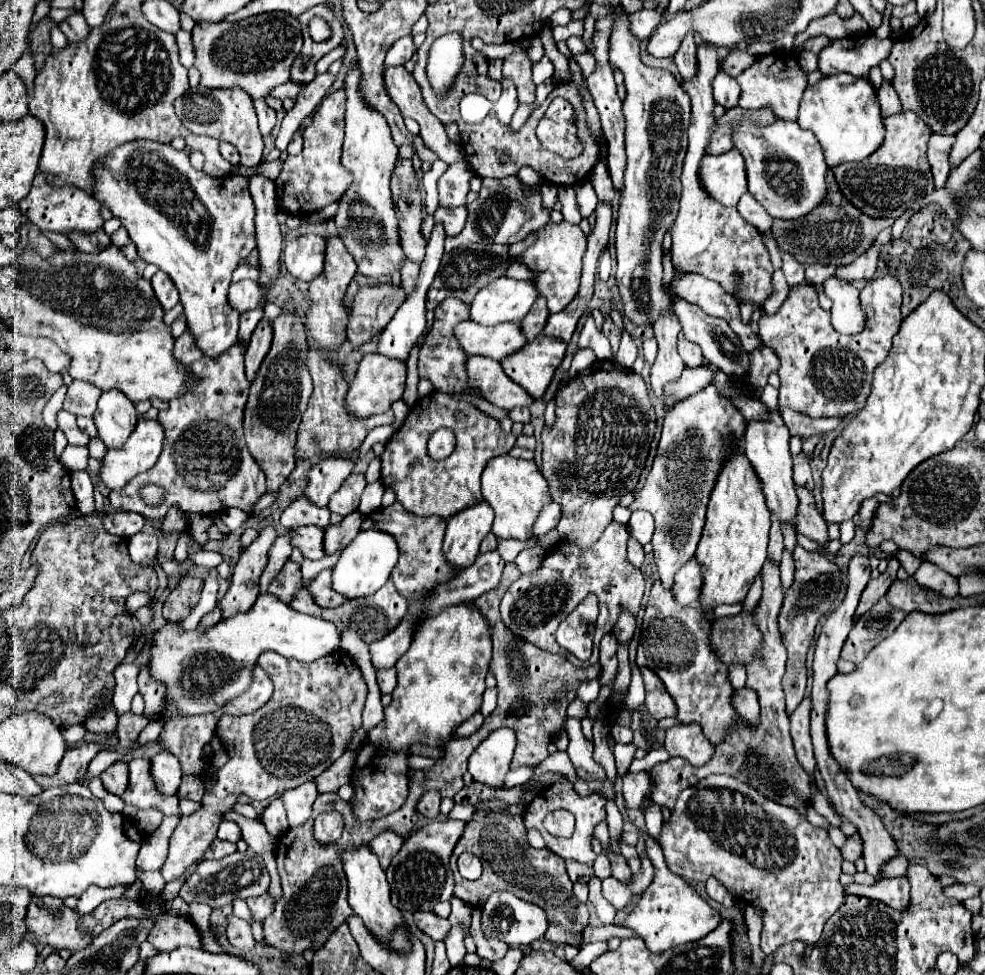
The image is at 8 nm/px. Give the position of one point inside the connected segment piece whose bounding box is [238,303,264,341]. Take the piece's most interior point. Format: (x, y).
(248, 321)

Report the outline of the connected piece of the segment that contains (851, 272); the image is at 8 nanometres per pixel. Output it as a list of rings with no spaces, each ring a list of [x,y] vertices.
[[[891,227],[882,230],[872,247],[860,255],[856,261],[852,261],[850,265],[842,267],[836,271],[838,277],[846,279],[846,281],[854,281],[854,279],[866,279],[870,281],[876,273],[876,265],[878,265],[878,255],[880,255],[880,249],[892,239]]]

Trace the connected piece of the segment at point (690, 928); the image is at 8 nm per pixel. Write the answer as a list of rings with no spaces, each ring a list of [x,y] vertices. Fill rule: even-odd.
[[[644,833],[644,841],[646,841],[646,853],[648,853],[650,861],[654,863],[656,875],[654,875],[654,881],[644,891],[638,907],[624,921],[624,927],[634,929],[646,941],[646,945],[652,953],[662,953],[670,947],[706,937],[712,929],[716,929],[720,925],[722,915],[714,913],[714,909],[708,905],[708,901],[702,899],[690,883],[686,883],[682,877],[676,877],[674,873],[668,871],[660,843],[652,835]]]

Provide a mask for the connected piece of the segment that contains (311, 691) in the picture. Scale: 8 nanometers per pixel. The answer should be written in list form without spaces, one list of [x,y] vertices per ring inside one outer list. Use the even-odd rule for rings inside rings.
[[[338,649],[336,653],[330,653],[318,661],[312,663],[302,663],[294,659],[280,657],[278,653],[266,651],[260,655],[258,665],[266,671],[266,675],[274,683],[274,695],[266,705],[256,709],[256,713],[242,715],[242,717],[230,717],[224,715],[218,721],[216,735],[222,741],[224,751],[228,753],[228,763],[218,771],[220,777],[216,785],[204,793],[202,799],[202,809],[196,811],[190,817],[182,817],[178,827],[174,829],[170,837],[170,847],[168,847],[168,859],[162,867],[162,877],[166,883],[180,879],[188,867],[198,863],[212,841],[216,839],[216,829],[222,821],[222,813],[232,809],[236,803],[236,797],[240,793],[246,793],[254,801],[266,801],[272,799],[276,793],[282,793],[286,789],[294,789],[302,785],[304,781],[316,779],[320,773],[324,773],[344,751],[346,743],[350,741],[350,735],[362,725],[362,707],[366,701],[366,683],[360,675],[360,669],[352,657],[346,653],[346,663],[344,663],[344,653]]]

